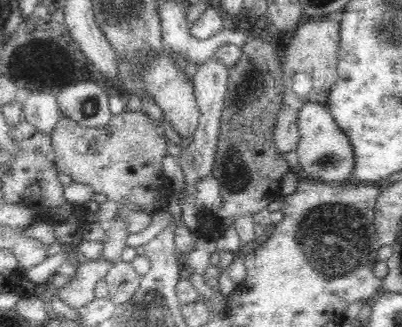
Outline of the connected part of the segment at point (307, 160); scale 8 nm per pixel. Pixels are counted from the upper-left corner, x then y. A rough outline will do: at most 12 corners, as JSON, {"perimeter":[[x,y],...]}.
{"perimeter":[[305,103],[296,147],[304,178],[354,170],[350,138],[325,104]]}

